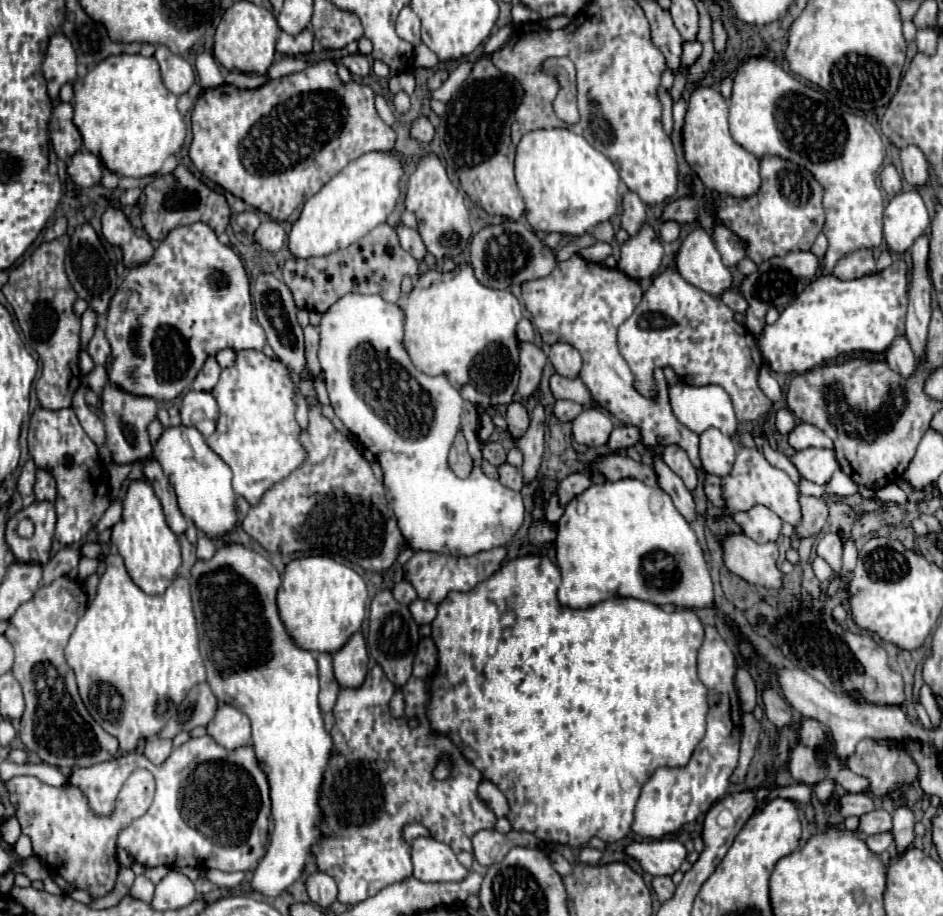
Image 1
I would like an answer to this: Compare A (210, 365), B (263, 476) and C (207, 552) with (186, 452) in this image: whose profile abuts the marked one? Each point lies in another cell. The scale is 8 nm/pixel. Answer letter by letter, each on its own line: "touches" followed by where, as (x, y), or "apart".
A: apart
B: touches (225, 463)
C: touches (207, 536)

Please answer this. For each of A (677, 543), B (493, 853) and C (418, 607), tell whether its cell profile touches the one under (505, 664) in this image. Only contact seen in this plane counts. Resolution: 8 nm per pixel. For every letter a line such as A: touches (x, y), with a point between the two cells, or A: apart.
A: touches (572, 607)
B: touches (529, 833)
C: touches (436, 614)

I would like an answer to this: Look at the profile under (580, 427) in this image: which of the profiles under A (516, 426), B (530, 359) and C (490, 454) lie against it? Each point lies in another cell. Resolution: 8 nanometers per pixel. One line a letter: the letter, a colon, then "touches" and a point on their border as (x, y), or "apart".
A: apart
B: apart
C: apart

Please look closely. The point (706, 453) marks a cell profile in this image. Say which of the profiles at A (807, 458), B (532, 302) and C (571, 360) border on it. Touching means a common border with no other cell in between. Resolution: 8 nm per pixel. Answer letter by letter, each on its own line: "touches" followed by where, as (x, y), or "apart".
A: apart
B: touches (698, 451)
C: apart

